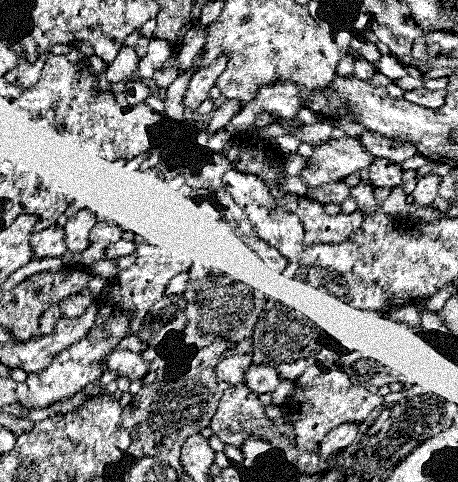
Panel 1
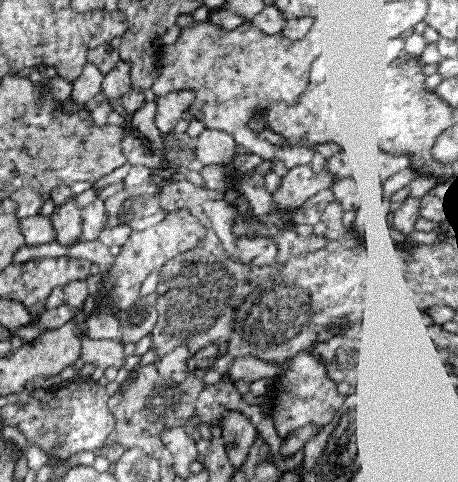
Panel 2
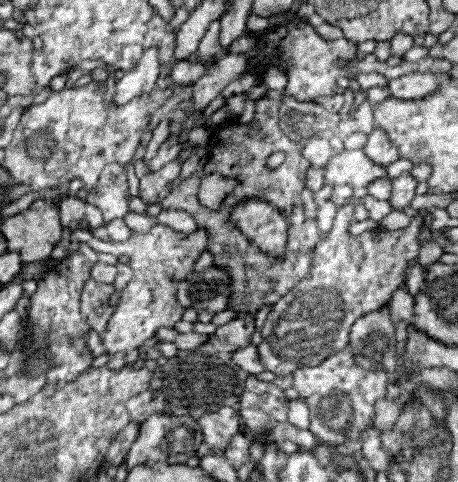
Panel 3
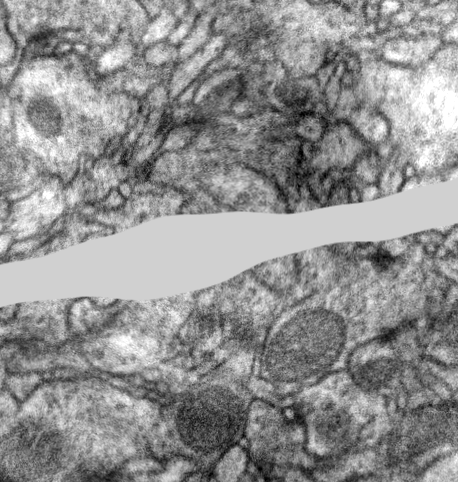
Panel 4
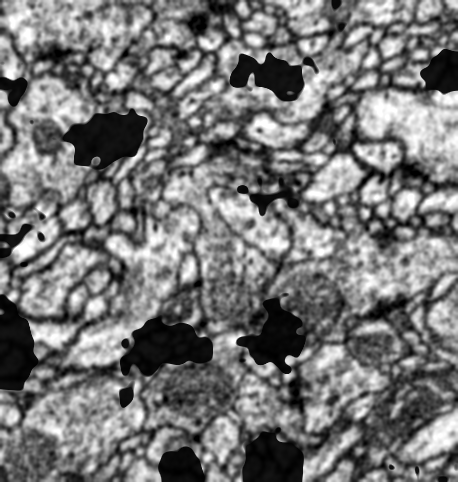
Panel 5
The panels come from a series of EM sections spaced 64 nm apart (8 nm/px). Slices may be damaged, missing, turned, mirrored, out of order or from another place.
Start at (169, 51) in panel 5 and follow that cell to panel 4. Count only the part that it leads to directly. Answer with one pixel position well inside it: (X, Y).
(158, 30)

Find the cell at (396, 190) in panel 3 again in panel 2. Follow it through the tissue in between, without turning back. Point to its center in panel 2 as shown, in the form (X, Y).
(404, 220)

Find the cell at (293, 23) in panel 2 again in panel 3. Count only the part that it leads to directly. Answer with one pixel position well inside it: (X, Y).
(328, 32)

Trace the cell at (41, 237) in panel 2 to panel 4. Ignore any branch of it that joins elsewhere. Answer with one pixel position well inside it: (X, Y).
(81, 190)

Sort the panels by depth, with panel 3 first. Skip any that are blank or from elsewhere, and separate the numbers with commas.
3, 4, 5, 1, 2

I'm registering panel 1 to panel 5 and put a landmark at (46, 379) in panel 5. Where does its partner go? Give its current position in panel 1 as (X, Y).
(36, 402)

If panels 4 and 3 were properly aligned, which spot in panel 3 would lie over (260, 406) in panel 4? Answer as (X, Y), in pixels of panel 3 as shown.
(258, 380)

